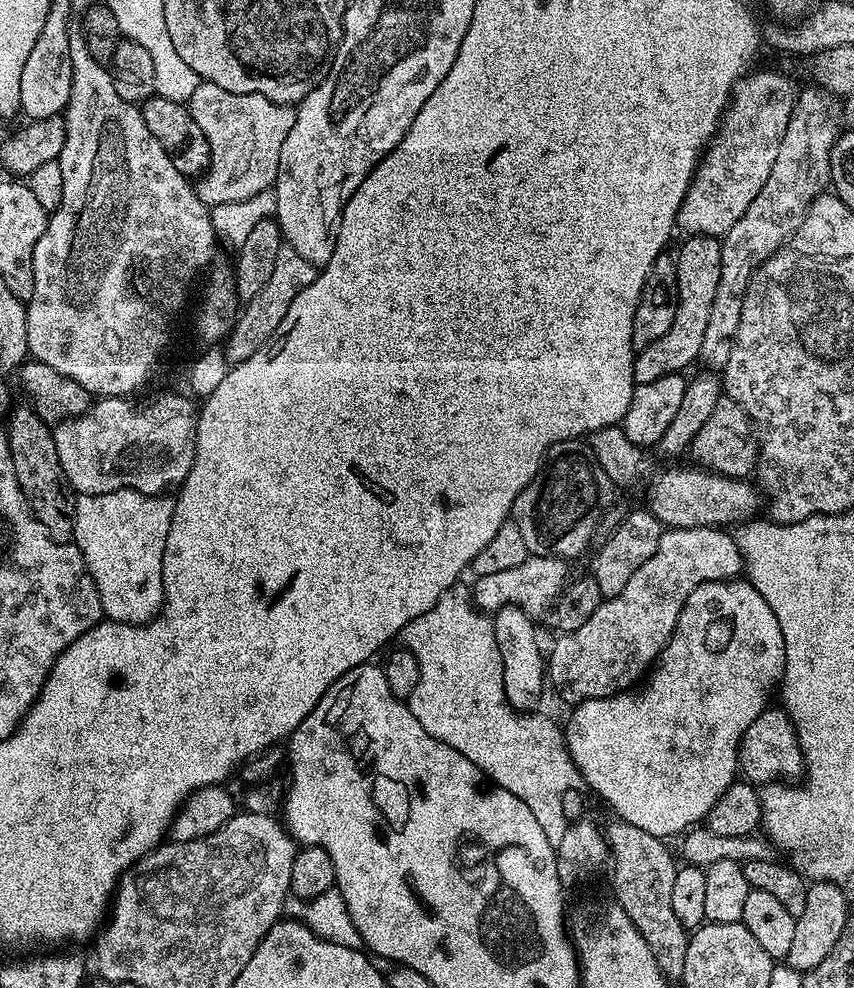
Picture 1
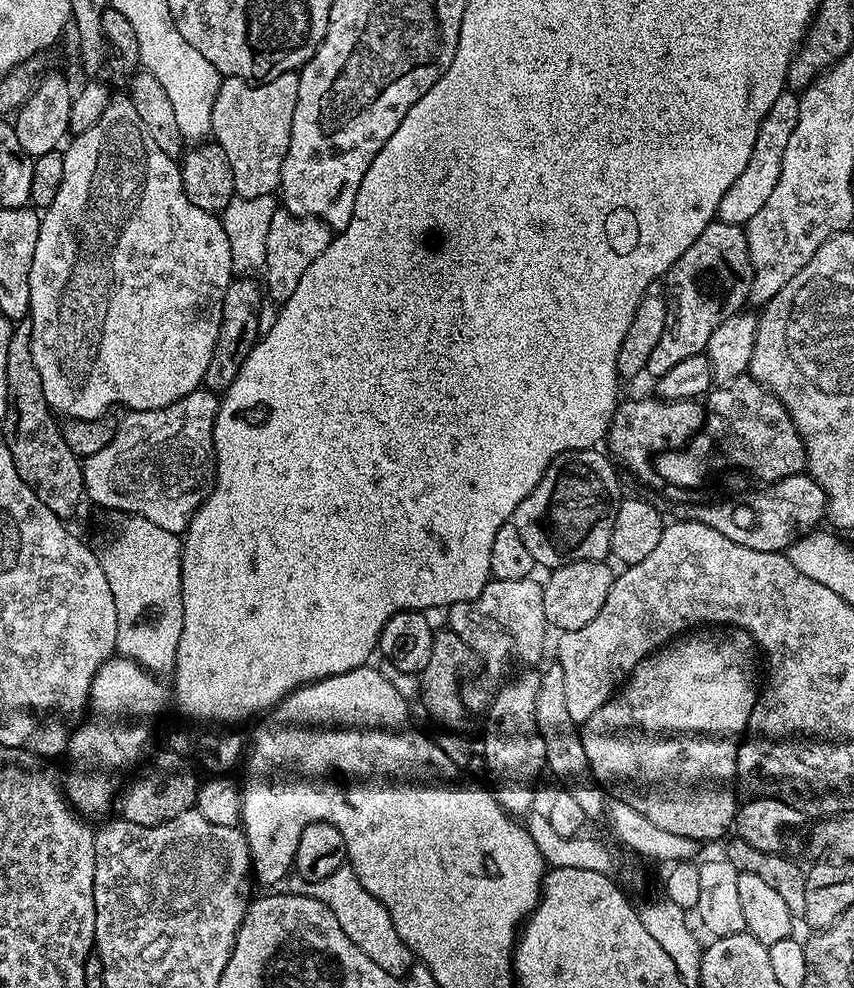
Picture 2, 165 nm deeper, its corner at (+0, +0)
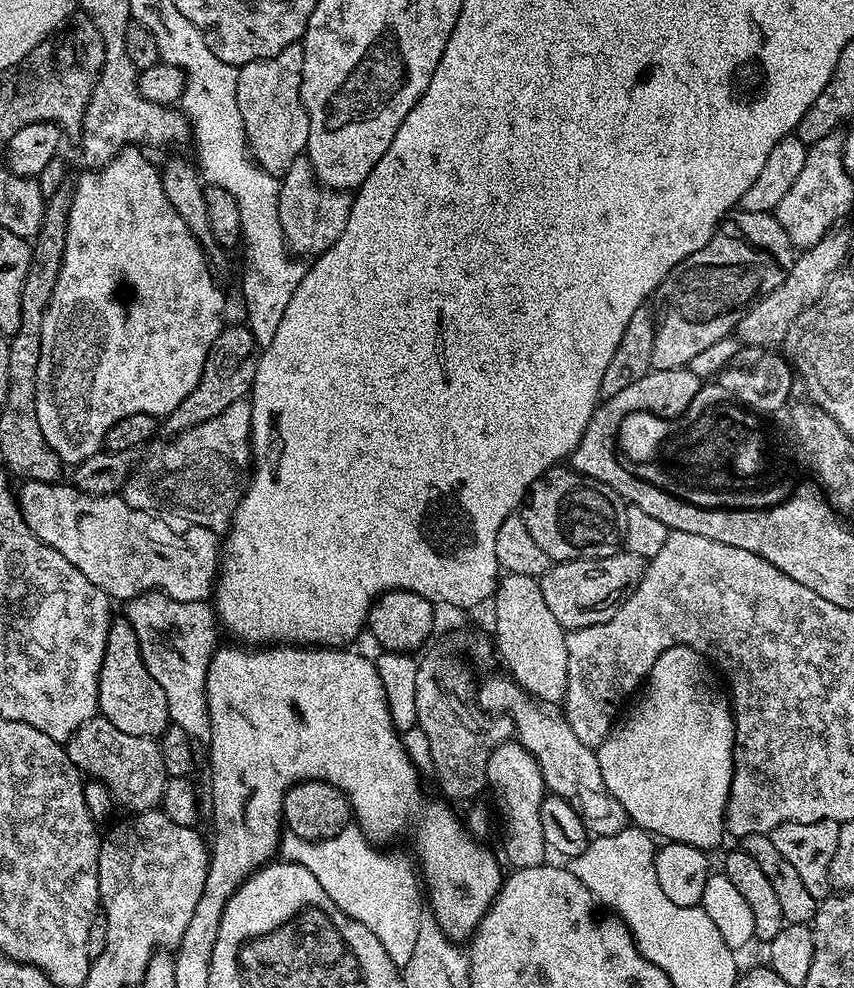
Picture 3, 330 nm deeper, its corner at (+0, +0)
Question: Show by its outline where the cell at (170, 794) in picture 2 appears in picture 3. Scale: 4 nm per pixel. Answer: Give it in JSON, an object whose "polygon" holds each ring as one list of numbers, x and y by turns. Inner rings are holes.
{"polygon":[[97,714,69,738,66,747,70,762,74,762,79,772,103,783,113,801,129,808,129,813,147,812,161,803,169,774,164,769,163,754,155,739,126,734]]}

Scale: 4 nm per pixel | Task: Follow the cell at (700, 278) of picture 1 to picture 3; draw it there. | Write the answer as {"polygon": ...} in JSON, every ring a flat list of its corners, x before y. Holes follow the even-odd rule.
{"polygon":[[733,211,702,250,678,262,656,287,652,370,686,368,702,350,732,336,748,309,782,286,793,263,792,243,773,213]]}

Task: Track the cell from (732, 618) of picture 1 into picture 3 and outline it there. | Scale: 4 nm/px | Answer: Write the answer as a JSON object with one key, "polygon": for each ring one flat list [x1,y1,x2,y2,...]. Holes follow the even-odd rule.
{"polygon":[[675,644,658,654,642,691,635,697,636,705,623,713,624,721,622,716,595,749,606,790,622,802,629,821,635,827,644,829,653,837,661,836,661,841,701,850,718,847,726,837,724,811,732,785,732,747,736,745,729,697,723,687,720,689,716,685,717,677,714,672,712,677,711,671,709,661,695,648,685,644]]}

